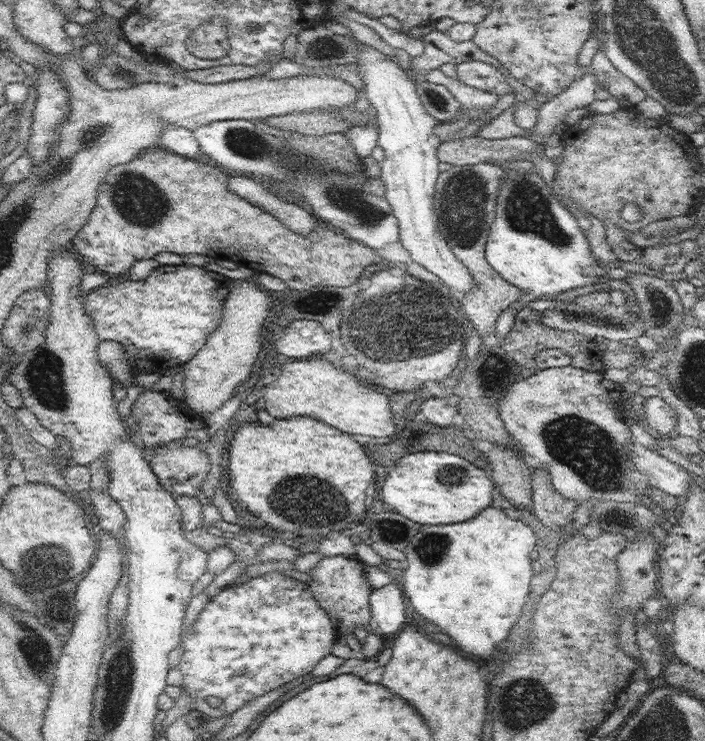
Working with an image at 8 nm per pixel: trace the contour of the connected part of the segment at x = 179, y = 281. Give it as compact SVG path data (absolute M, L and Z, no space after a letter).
M158 265L142 280L126 280L116 286L100 286L85 295L86 315L94 319L94 331L101 341L115 340L125 351L133 374L163 372L187 363L204 346L210 333L222 320L223 304L230 292L231 281L221 274L194 265Z

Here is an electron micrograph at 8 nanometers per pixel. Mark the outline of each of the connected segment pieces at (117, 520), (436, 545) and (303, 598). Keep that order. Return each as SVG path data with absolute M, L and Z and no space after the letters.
M89 490L90 498L96 507L96 519L102 530L109 534L120 544L125 544L124 525L127 522L122 508L114 501L107 491Z
M486 508L474 519L460 524L422 525L404 551L404 576L399 583L414 610L448 634L462 652L488 658L508 638L528 600L534 576L531 562L535 543L534 530L518 519L512 520L500 508Z
M280 572L263 574L262 576L250 579L246 583L232 584L227 586L223 591L210 598L210 601L205 605L204 610L198 616L191 631L184 631L181 634L182 656L180 656L179 670L183 675L183 684L194 702L194 710L202 712L205 720L211 721L220 717L230 716L234 711L242 708L242 705L250 702L250 700L278 688L278 686L288 687L286 682L294 682L294 678L304 676L308 672L312 672L314 664L318 664L322 660L322 656L326 657L332 652L334 641L338 638L339 633L334 624L330 621L328 614L323 610L318 600L310 594L308 586L302 581L287 578Z

